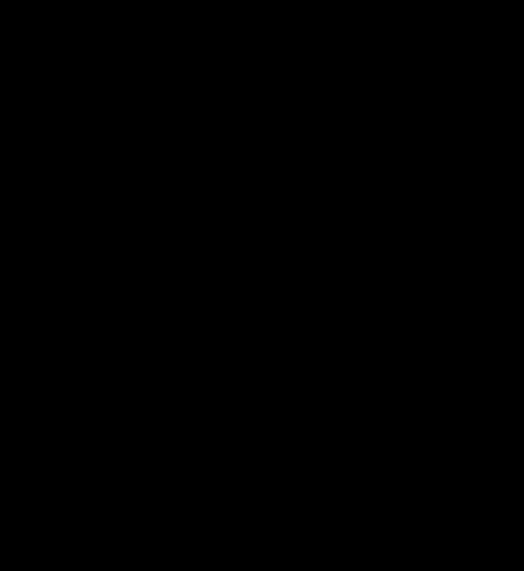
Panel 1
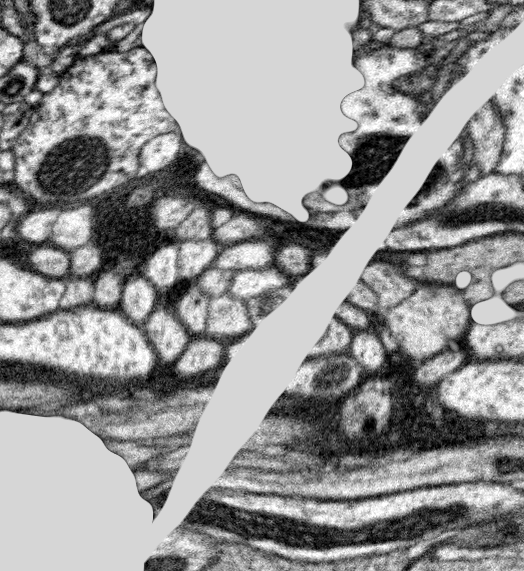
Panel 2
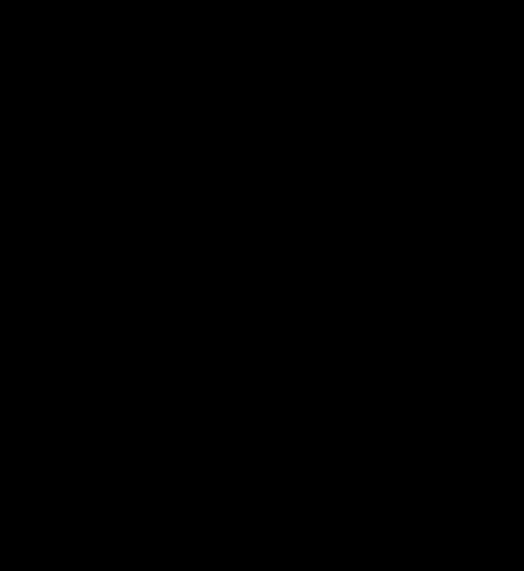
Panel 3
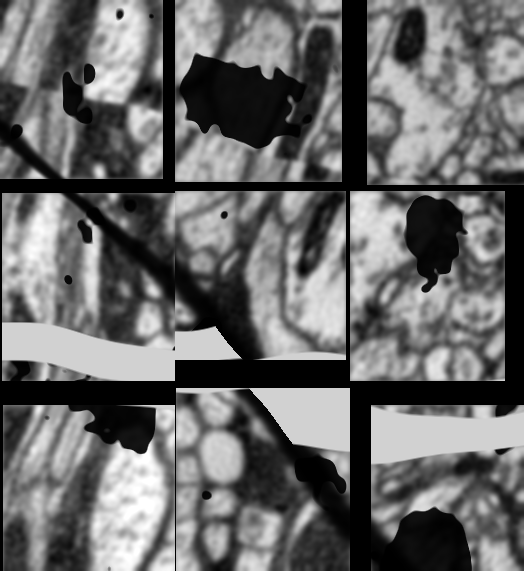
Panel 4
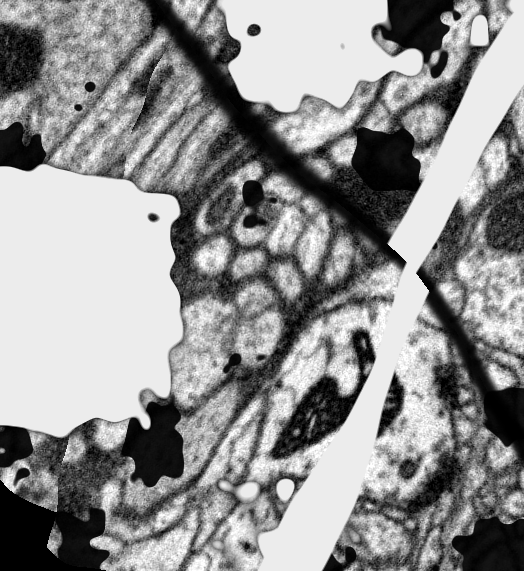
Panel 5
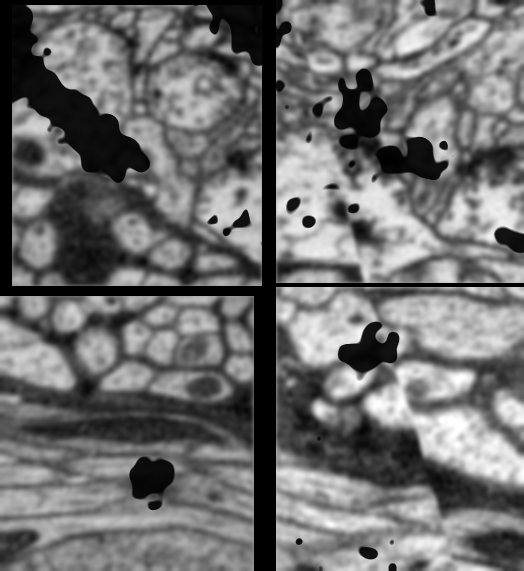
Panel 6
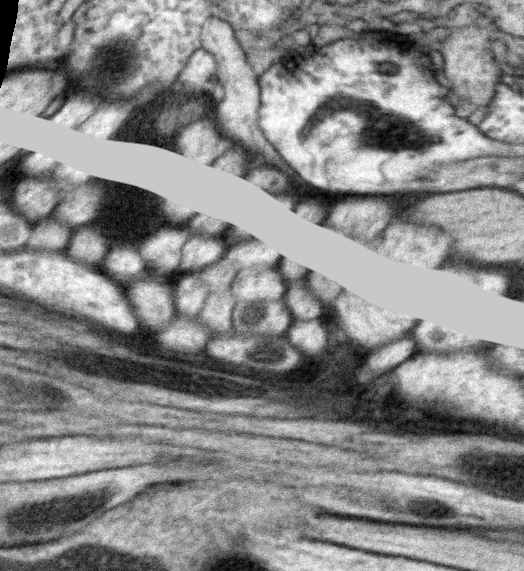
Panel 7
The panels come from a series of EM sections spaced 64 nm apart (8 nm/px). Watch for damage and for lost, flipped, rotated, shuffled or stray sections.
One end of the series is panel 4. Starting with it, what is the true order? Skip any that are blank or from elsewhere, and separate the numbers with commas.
4, 2, 5, 7, 6

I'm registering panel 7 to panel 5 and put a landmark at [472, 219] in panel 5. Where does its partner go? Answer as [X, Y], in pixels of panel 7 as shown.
[124, 105]

